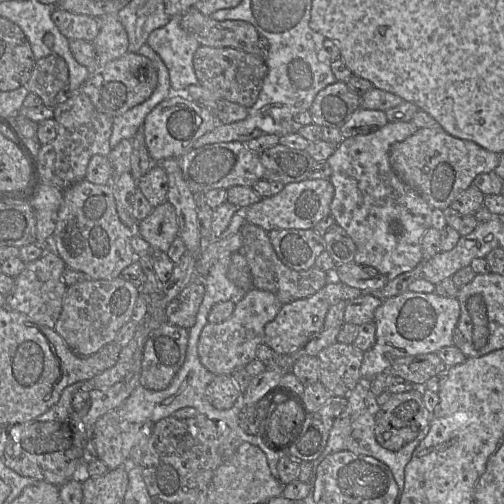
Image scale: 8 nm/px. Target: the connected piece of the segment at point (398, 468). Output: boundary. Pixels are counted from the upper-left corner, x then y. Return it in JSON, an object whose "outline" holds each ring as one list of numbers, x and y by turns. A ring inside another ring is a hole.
{"outline":[[361,379,347,395,347,405,342,413,335,419,327,443,320,458,338,451,350,451,359,455,369,455,385,463,391,470,398,486,396,499,402,498,405,482,405,467,412,457,412,453,426,437,429,427,425,427,418,437,397,451,383,448,376,440,374,428,376,414,380,409,377,396,370,390,369,382]]}

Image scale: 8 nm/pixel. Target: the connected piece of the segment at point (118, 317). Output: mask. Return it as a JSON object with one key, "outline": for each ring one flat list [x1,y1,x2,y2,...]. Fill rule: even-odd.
{"outline":[[121,276,113,280,85,278,67,287,54,330,76,354,82,357,93,355,106,344,116,341,122,326,132,320,139,295,140,289]]}

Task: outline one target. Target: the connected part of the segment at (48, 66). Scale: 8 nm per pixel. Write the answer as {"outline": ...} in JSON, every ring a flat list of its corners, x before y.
{"outline":[[56,54,36,61,25,87,38,95,48,108,56,106,56,95,68,84,67,63]]}

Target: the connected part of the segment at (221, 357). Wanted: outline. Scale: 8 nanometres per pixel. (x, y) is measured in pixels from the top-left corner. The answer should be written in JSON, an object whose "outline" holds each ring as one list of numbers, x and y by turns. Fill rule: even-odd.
{"outline":[[253,287,236,301,232,315,220,323,207,323,198,342,198,354,201,363,216,375,229,374,238,367,257,358,258,347,265,342,265,326,272,321,283,304,277,297,265,290]]}

